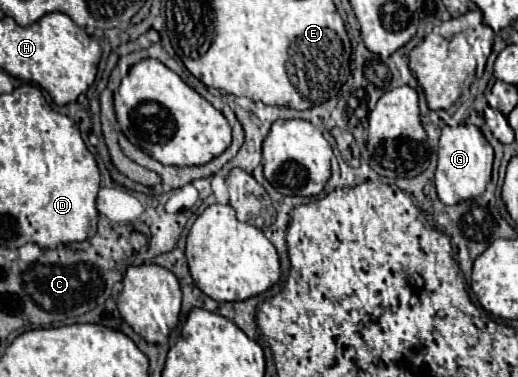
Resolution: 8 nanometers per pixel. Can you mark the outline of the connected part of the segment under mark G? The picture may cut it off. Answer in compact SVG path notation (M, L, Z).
M459 124L459 126L445 126L439 138L437 150L439 162L435 170L435 188L437 196L443 204L453 206L459 200L477 198L485 192L487 182L491 180L491 164L493 164L493 148L481 134L481 130L473 124Z

